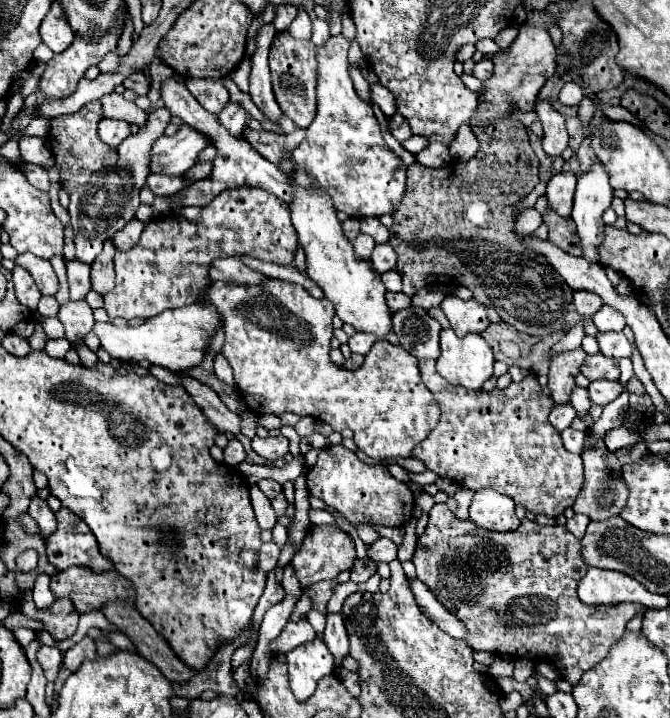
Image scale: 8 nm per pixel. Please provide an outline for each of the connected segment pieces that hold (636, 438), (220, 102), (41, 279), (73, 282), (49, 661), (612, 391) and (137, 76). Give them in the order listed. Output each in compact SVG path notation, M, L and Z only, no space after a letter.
M620 426L608 431L604 442L609 451L617 451L623 447L643 442L643 439L638 431L634 432Z
M185 79L185 85L209 113L221 111L221 107L229 101L229 93L221 79Z
M21 253L15 263L21 265L21 267L25 267L31 273L31 277L35 279L35 283L37 283L37 287L39 287L39 291L43 295L55 295L57 293L59 281L57 281L57 275L55 275L55 271L51 267L51 261L41 259L37 255Z
M69 259L67 263L67 279L69 279L69 293L71 299L85 299L85 295L91 291L91 281L89 281L89 271L91 265L81 263L79 259Z
M41 645L39 651L37 651L37 661L47 677L47 681L55 681L57 679L57 673L59 673L59 667L61 667L61 661L63 661L63 655L57 647L47 647L47 645Z
M603 379L601 381L593 381L589 385L591 403L595 403L595 405L607 405L613 399L617 399L625 389L627 389L627 383L621 383L619 379L613 381L613 383L609 383L607 379L605 381Z
M133 73L133 75L125 77L123 87L135 91L137 95L147 95L147 91L149 91L149 81L147 81L147 77L145 77L143 73Z

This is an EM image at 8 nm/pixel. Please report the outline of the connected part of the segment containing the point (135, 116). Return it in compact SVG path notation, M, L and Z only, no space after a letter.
M111 93L111 95L103 95L101 99L101 107L103 107L103 117L113 117L113 119L123 119L127 123L137 123L139 127L145 123L147 113L141 111L139 107L135 107L135 103L125 101L123 95Z

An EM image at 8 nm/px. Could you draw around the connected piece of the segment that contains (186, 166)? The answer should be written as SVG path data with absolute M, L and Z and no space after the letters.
M183 123L173 137L163 135L151 149L151 171L163 175L183 175L189 171L197 155L211 143L207 135L201 135L195 127Z

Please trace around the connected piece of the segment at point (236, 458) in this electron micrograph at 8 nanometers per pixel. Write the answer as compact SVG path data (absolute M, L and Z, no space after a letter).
M236 438L230 440L227 447L224 449L224 461L230 465L238 465L245 461L246 456L247 454L244 447Z

